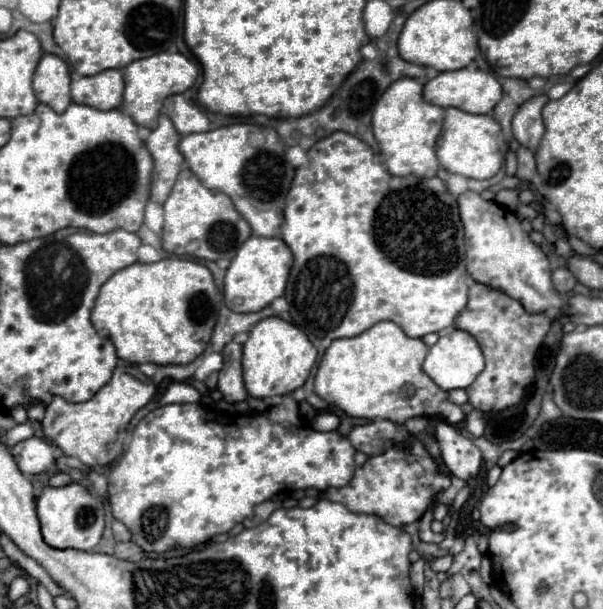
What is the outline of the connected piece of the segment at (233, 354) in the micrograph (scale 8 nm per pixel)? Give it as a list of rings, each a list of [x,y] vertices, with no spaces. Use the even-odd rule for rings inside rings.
[[[229,342],[223,348],[223,358],[225,358],[225,364],[219,372],[217,390],[223,394],[227,402],[235,404],[247,398],[247,390],[243,386],[243,376],[241,376],[241,346],[235,342]]]

